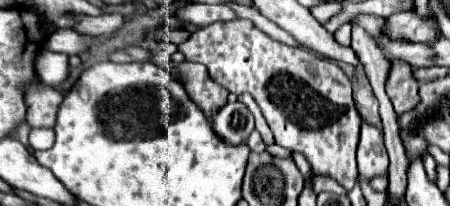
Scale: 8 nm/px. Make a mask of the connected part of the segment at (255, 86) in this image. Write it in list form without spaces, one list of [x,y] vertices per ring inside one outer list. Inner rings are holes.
[[[250,20],[214,22],[192,32],[178,50],[188,60],[178,64],[184,76],[184,88],[208,118],[212,118],[216,108],[226,104],[228,90],[248,92],[260,106],[278,146],[302,152],[314,176],[330,176],[346,190],[356,186],[360,114],[352,100],[350,80],[334,62],[320,60],[308,48],[292,48],[276,42]]]

